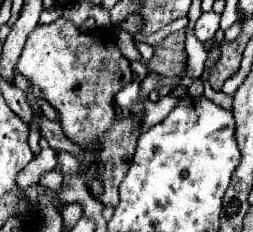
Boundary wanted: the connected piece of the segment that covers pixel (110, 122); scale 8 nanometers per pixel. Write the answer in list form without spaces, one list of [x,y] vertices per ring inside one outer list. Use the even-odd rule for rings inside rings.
[[[59,18],[51,24],[37,24],[27,36],[25,48],[17,62],[17,70],[45,94],[45,100],[59,110],[61,126],[69,140],[89,148],[95,140],[101,142],[103,150],[97,152],[95,172],[83,170],[85,184],[93,198],[103,206],[119,204],[119,184],[125,178],[135,146],[137,134],[131,118],[115,118],[115,94],[125,88],[131,80],[129,60],[119,52],[113,30],[93,30],[85,34],[71,20]]]

